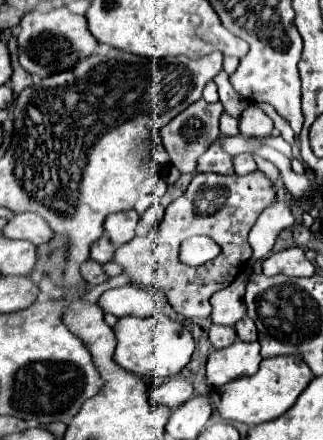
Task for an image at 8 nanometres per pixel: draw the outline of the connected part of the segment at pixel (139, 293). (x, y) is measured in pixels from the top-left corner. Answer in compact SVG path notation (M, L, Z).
M125 284L121 288L103 292L97 304L103 308L103 312L109 312L117 318L155 314L155 304L151 294L141 286L133 286L133 284Z

